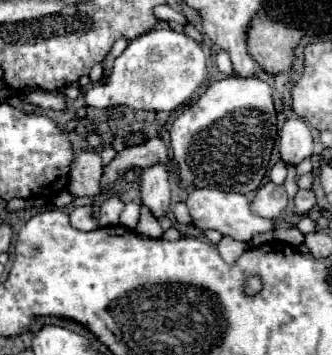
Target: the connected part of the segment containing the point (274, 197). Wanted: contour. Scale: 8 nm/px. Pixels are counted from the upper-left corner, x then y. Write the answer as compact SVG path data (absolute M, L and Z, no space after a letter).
M267 182L261 186L253 198L253 212L265 218L277 218L285 206L287 206L287 192L285 186L277 186L273 182Z

